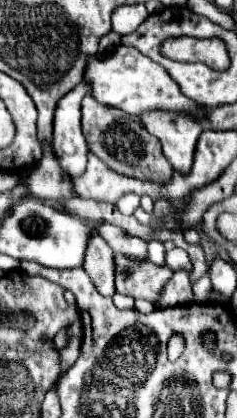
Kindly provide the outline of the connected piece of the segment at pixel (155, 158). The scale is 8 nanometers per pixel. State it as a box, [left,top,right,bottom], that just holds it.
[81,95,173,183]

